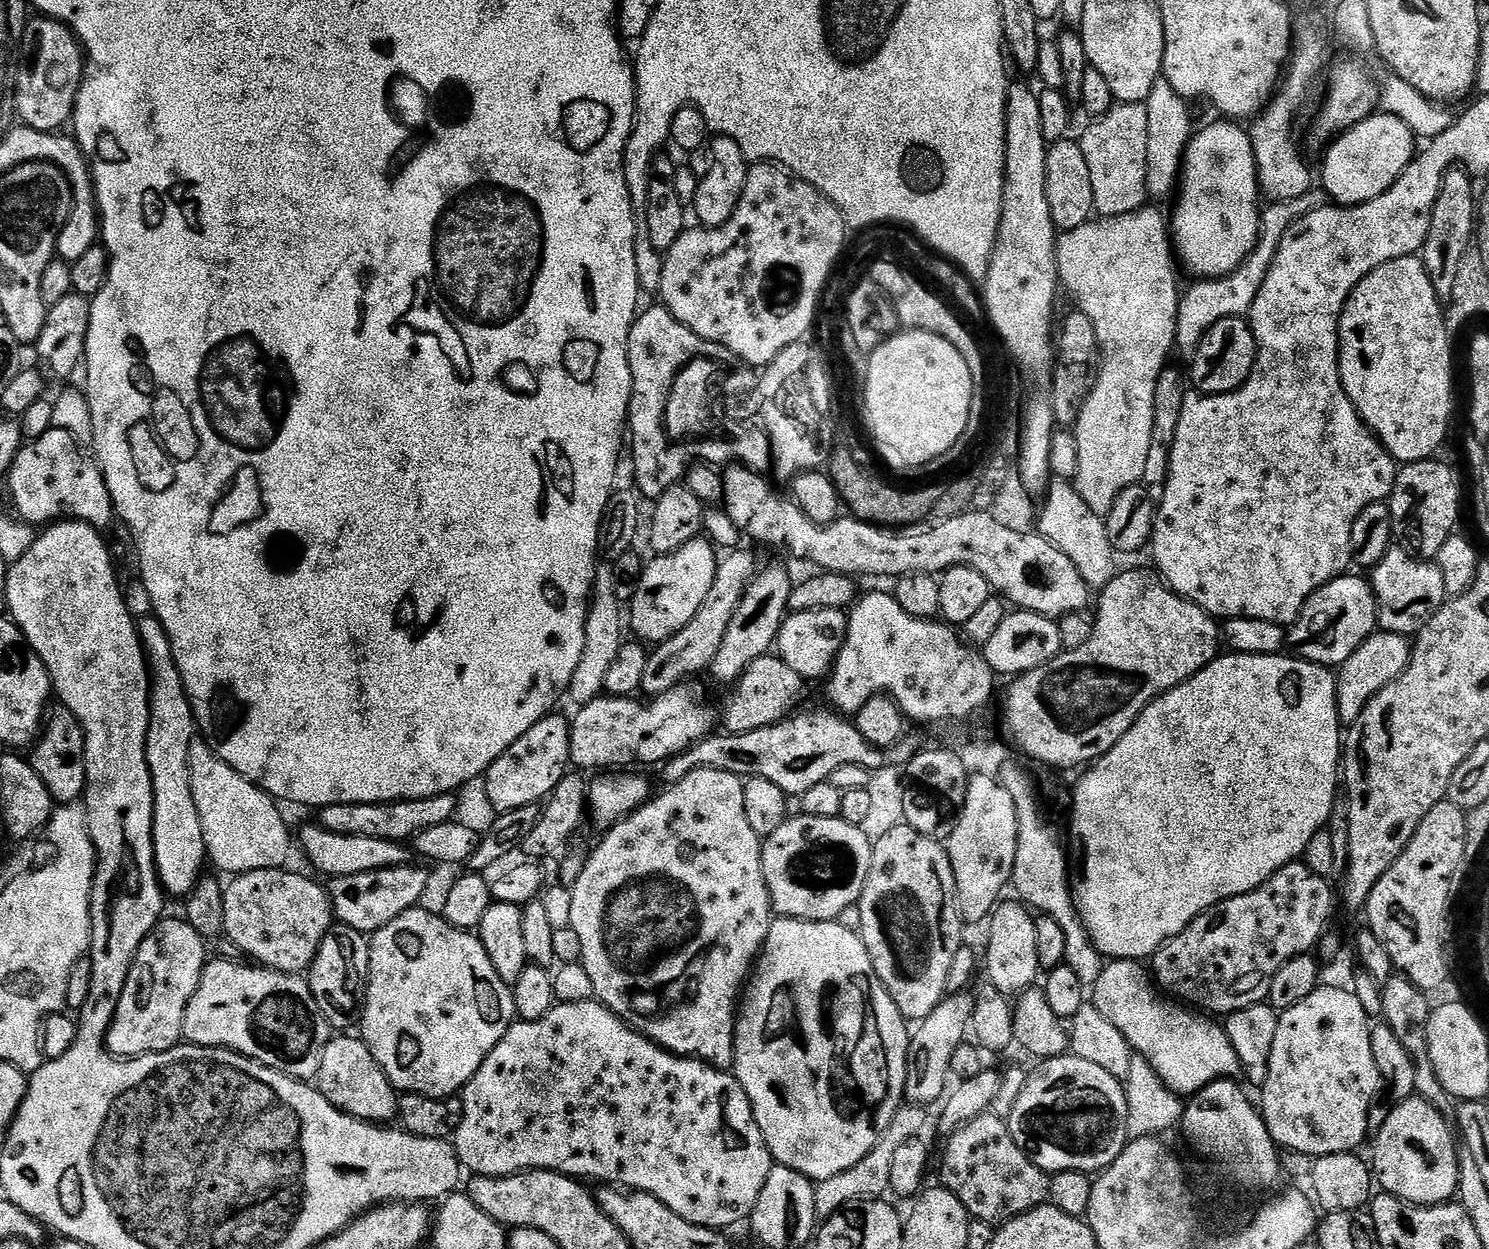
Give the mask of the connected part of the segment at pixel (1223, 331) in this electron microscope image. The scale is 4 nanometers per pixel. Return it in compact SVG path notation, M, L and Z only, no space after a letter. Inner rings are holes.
M1231 316L1222 318L1222 322L1214 322L1202 338L1195 356L1191 357L1190 364L1190 384L1197 393L1221 396L1240 388L1250 378L1256 365L1256 339L1251 323L1243 316Z

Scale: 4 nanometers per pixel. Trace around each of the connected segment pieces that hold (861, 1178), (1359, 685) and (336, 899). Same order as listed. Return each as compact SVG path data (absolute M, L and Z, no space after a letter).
M920 1106L901 1107L892 1125L885 1130L884 1136L874 1146L874 1150L870 1150L870 1154L866 1154L866 1158L862 1158L862 1162L854 1162L854 1166L850 1166L850 1170L842 1170L842 1174L834 1174L834 1178L826 1178L816 1184L814 1206L817 1217L821 1221L829 1220L837 1210L853 1204L855 1200L880 1198L889 1191L888 1183L890 1182L890 1170L894 1166L894 1154L905 1142L910 1142L910 1138L923 1133L924 1112L925 1109Z
M1377 630L1370 638L1366 638L1366 642L1362 642L1362 646L1358 646L1358 650L1354 650L1354 654L1350 654L1350 658L1346 658L1346 662L1339 665L1336 672L1336 693L1341 725L1350 726L1358 722L1370 698L1374 698L1374 694L1378 694L1386 686L1390 686L1390 682L1398 679L1406 670L1411 657L1412 644L1409 637L1400 636L1396 632Z
M387 868L386 870L370 870L362 874L349 876L333 876L327 881L328 897L332 900L332 910L339 923L350 926L354 930L371 934L394 922L406 910L417 907L428 888L428 872L424 868Z

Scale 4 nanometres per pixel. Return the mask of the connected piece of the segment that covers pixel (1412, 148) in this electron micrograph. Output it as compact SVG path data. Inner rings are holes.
M1373 114L1367 116L1361 124L1355 124L1347 132L1337 135L1327 145L1328 153L1324 156L1324 181L1322 187L1329 201L1340 206L1351 206L1353 204L1365 204L1390 190L1394 182L1410 166L1410 162L1417 155L1417 137L1413 136L1410 126L1393 116Z

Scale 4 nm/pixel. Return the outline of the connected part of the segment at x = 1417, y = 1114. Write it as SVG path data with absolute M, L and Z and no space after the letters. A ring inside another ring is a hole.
M1413 1098L1402 1102L1386 1118L1380 1131L1375 1133L1376 1145L1370 1155L1370 1167L1374 1173L1374 1180L1380 1184L1389 1196L1396 1196L1407 1204L1417 1206L1431 1206L1433 1204L1449 1203L1456 1196L1456 1188L1460 1185L1460 1159L1456 1153L1457 1137L1454 1135L1453 1125L1430 1102Z

